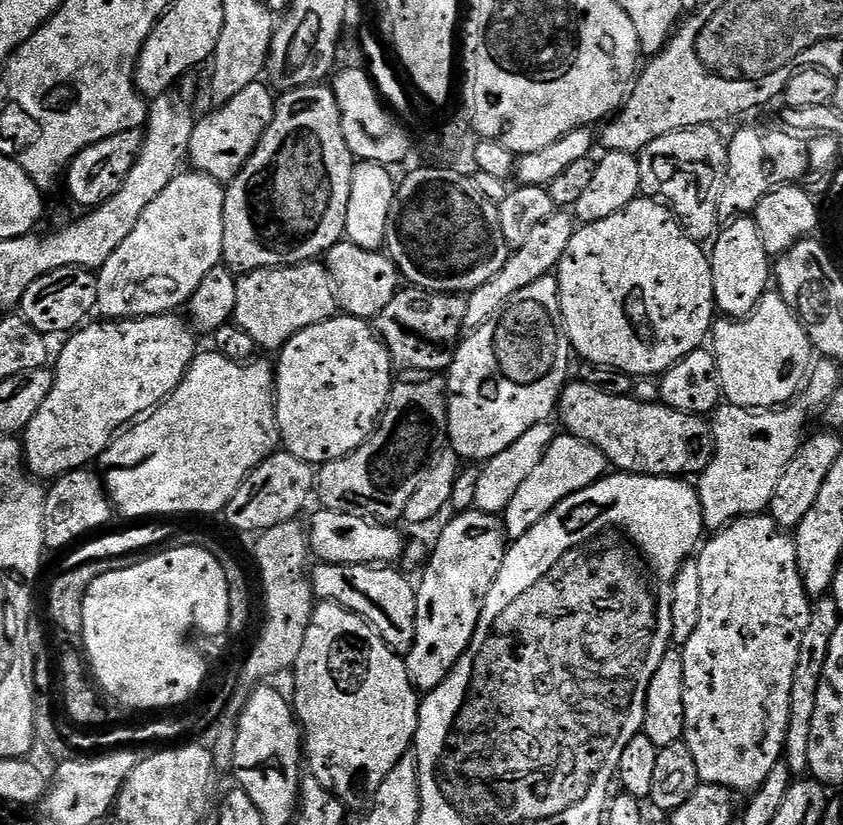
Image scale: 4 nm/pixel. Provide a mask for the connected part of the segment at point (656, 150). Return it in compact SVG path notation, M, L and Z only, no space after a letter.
M700 124L696 128L684 128L680 132L671 132L665 136L659 136L654 142L650 142L639 153L640 162L640 186L643 195L648 198L659 198L667 202L676 219L684 228L684 233L697 242L711 241L717 235L721 227L720 203L722 202L722 190L724 179L728 173L728 146L725 137L716 133L715 127Z

